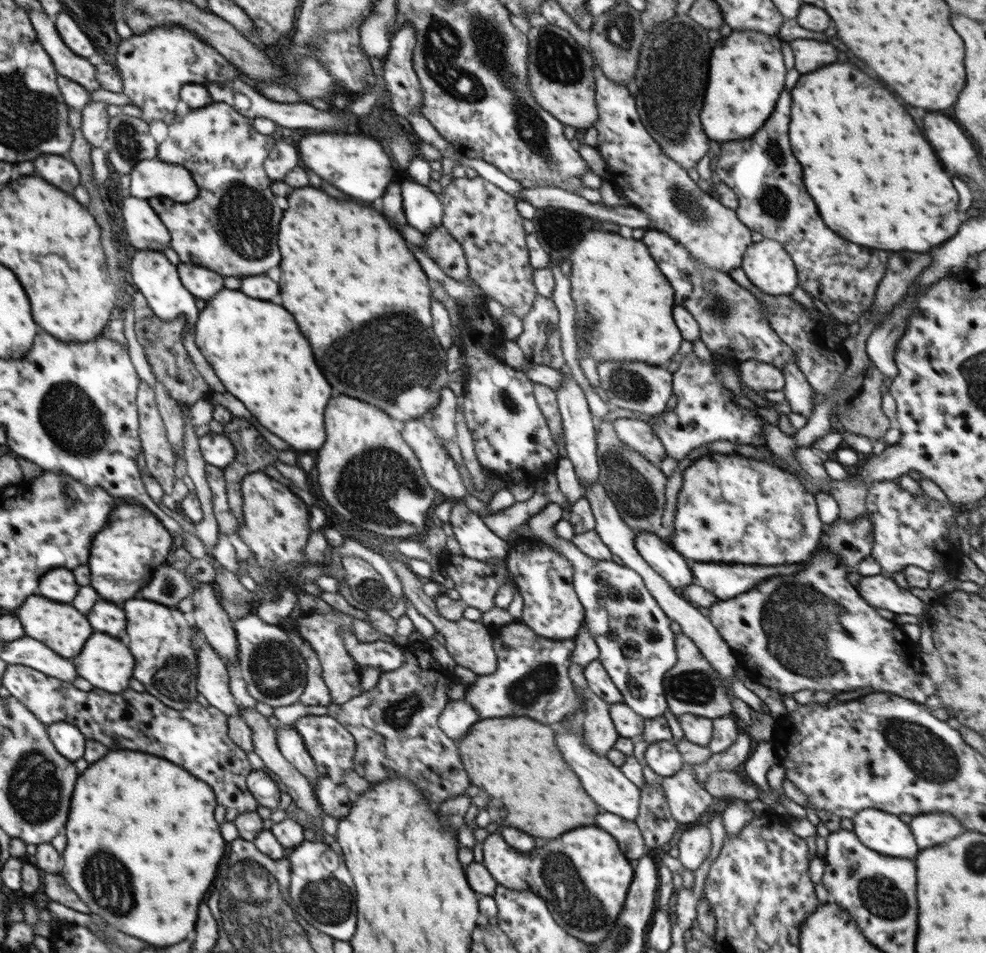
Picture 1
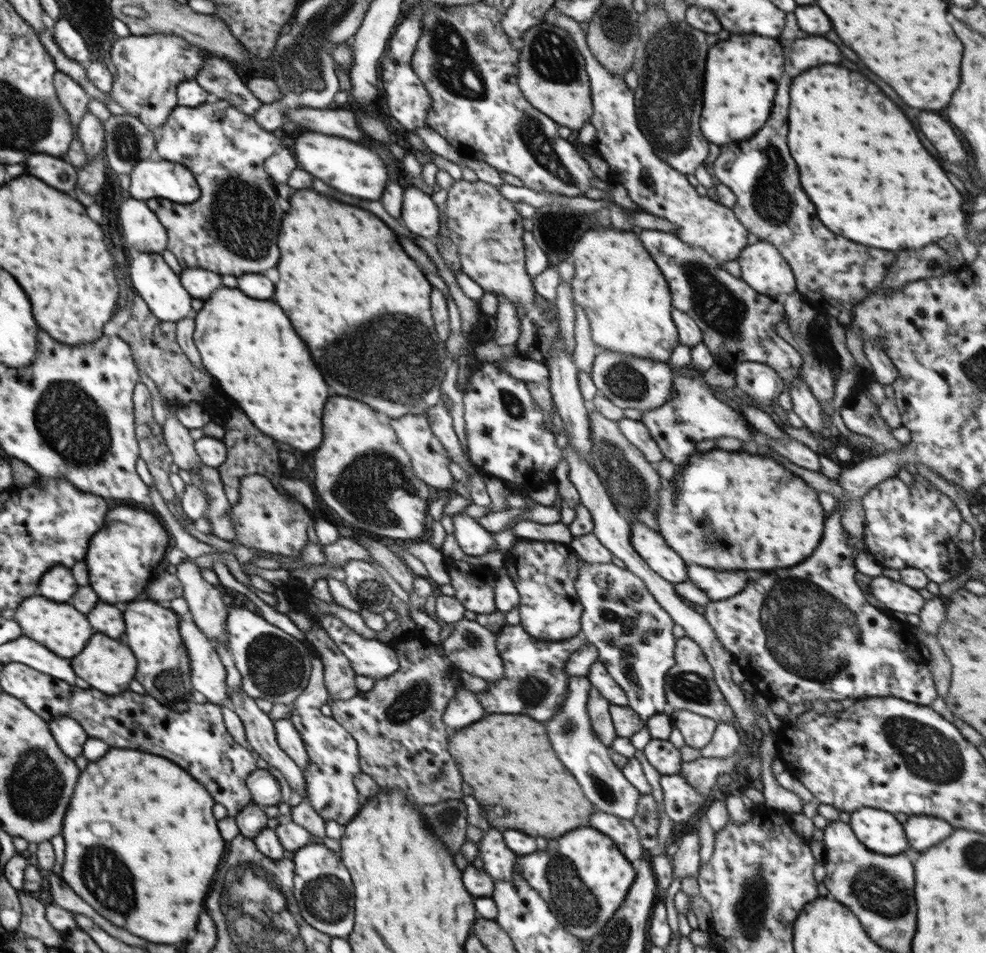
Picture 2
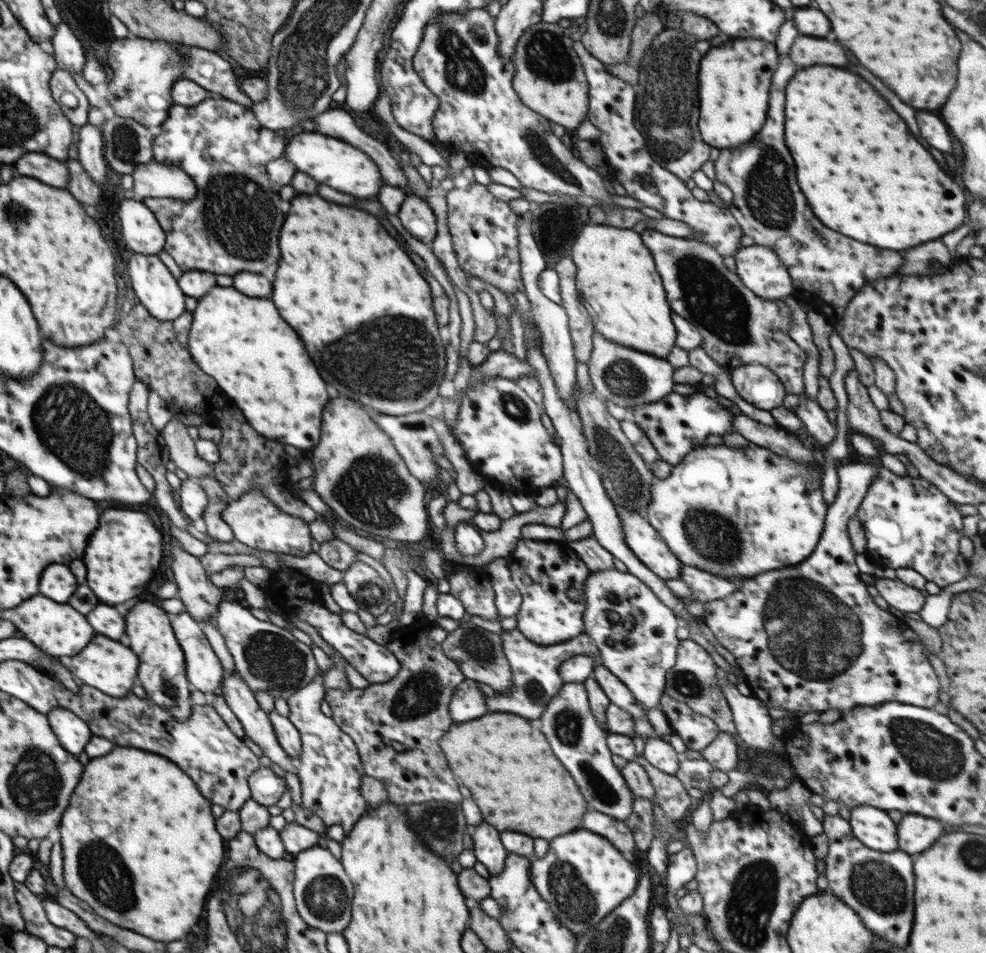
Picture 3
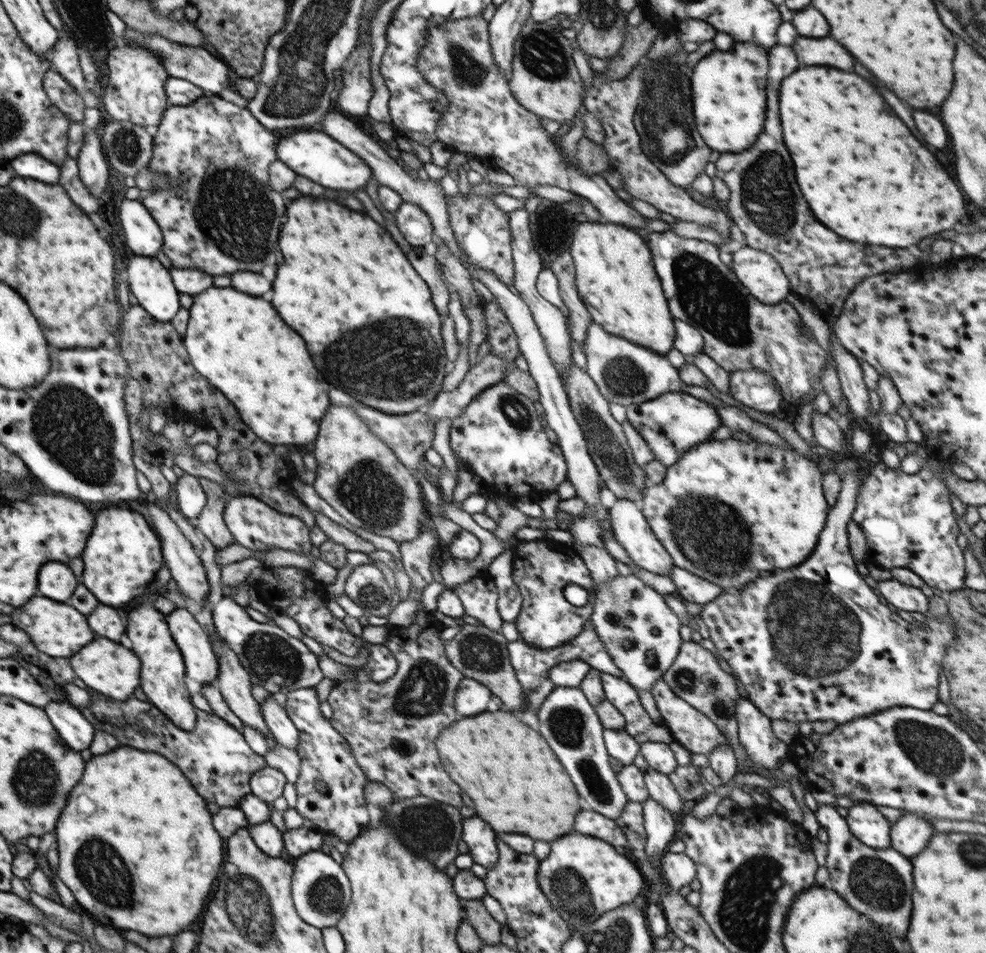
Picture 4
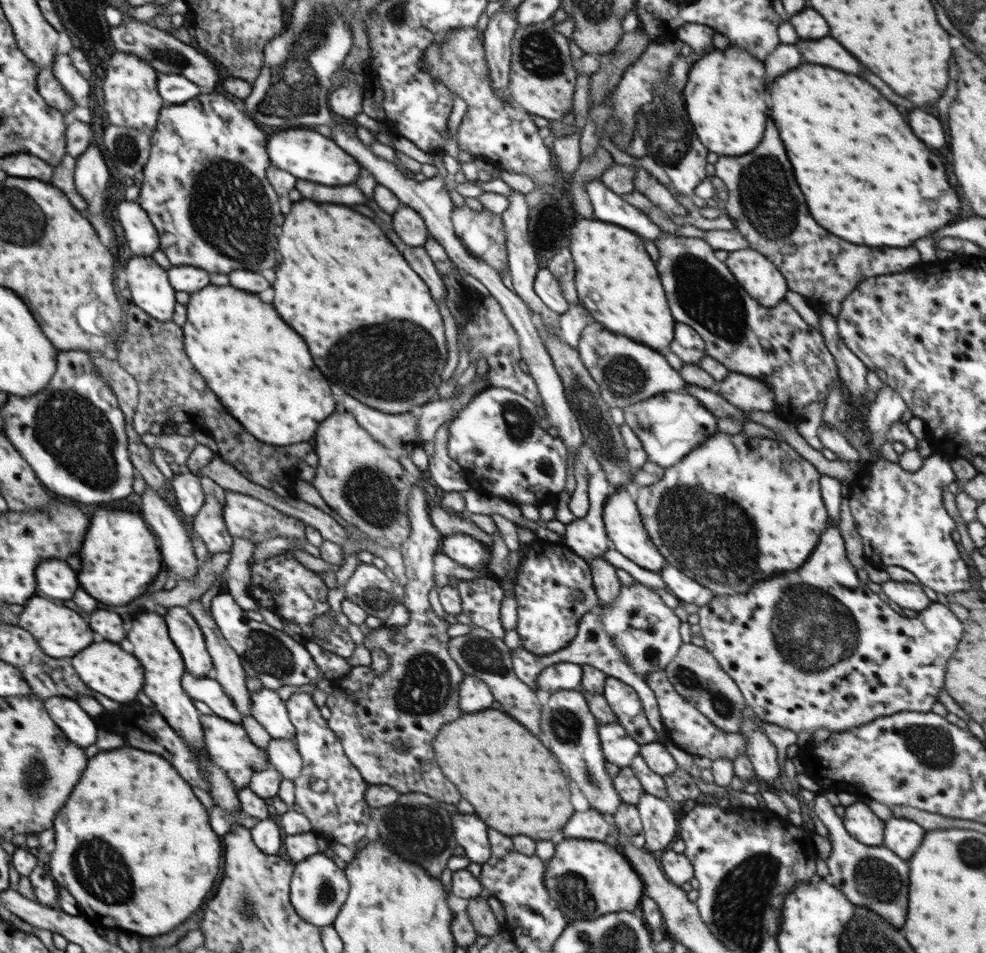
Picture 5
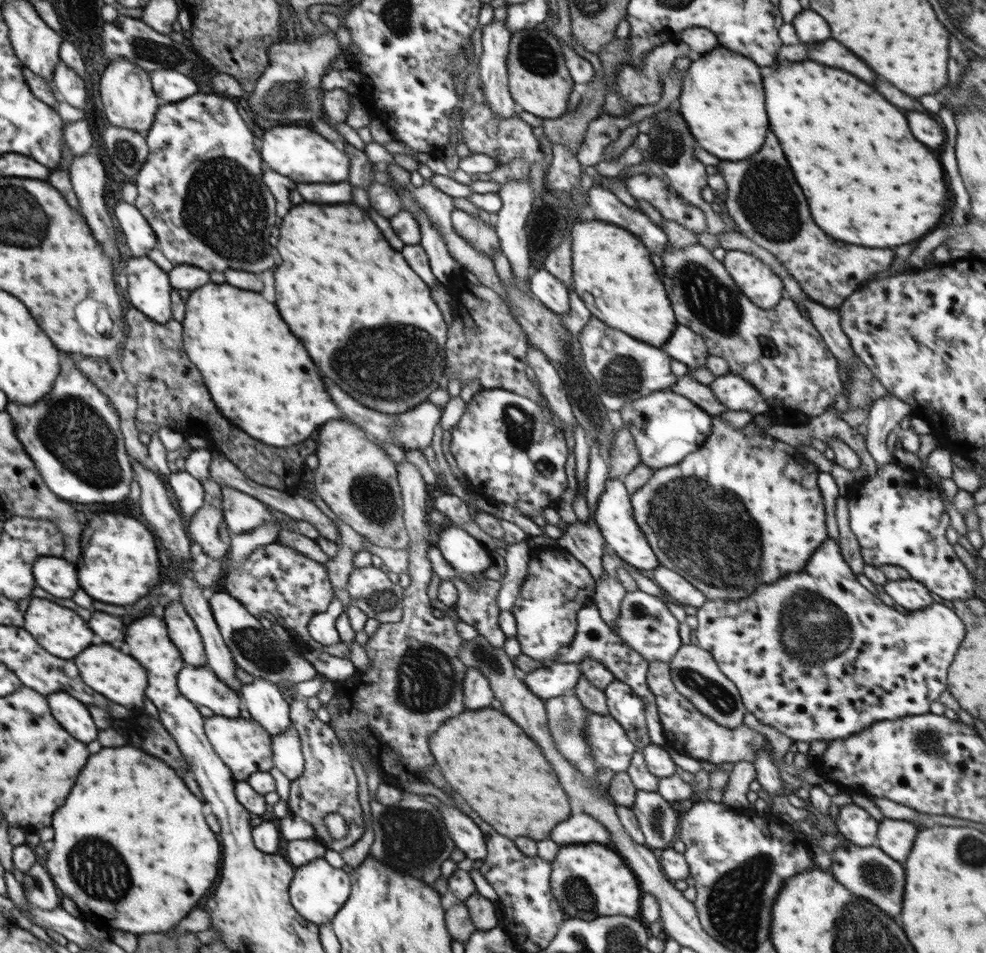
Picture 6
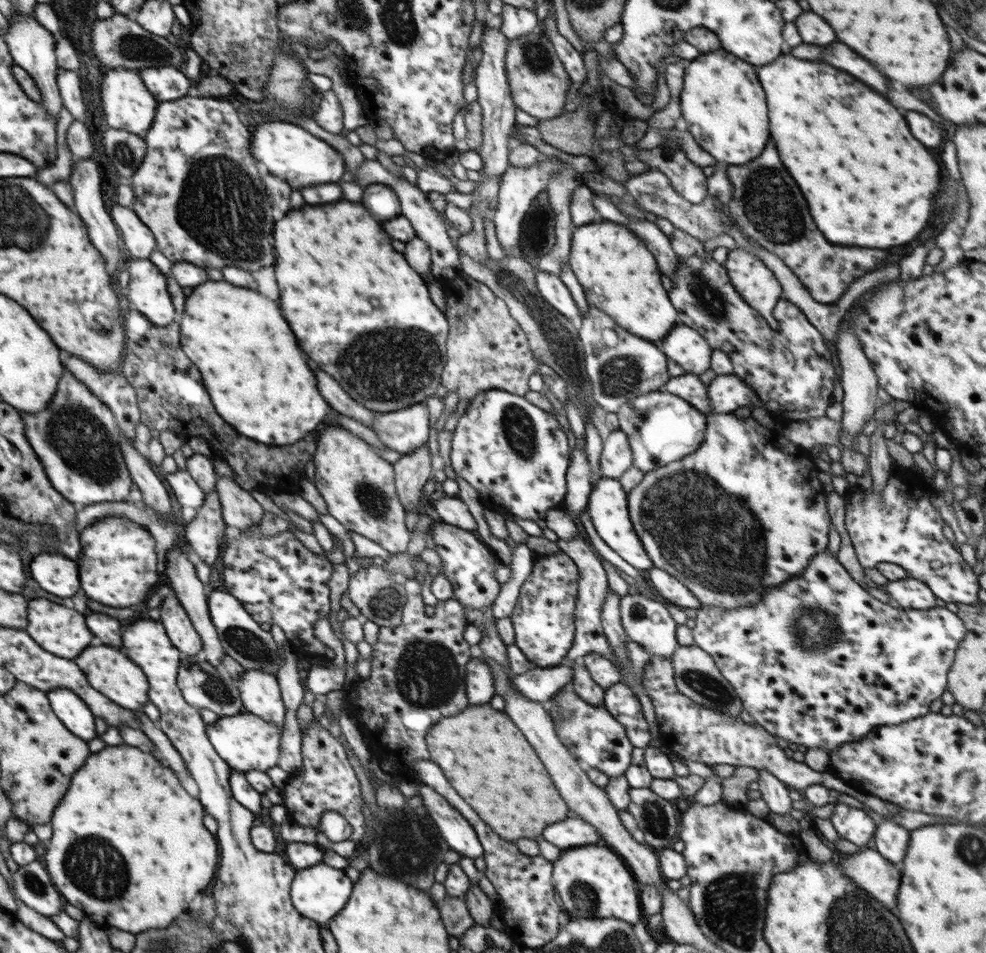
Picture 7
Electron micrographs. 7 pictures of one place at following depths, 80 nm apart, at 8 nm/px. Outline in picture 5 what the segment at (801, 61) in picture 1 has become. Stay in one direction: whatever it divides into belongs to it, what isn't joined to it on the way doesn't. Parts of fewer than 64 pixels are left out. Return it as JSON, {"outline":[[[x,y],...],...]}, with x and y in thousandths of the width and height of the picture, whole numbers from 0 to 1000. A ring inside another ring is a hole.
{"outline":[[[846,40],[809,42],[807,48],[809,48],[809,52],[817,65],[844,69],[844,71],[860,76],[860,78],[872,78],[874,76],[874,67],[860,52],[856,52],[856,48],[852,48]]]}

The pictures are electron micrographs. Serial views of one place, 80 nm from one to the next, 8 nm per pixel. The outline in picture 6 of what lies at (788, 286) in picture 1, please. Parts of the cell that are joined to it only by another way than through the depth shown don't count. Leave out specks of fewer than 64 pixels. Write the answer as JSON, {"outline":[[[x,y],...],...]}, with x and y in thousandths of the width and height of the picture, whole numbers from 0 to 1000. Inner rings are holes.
{"outline":[[[751,262],[738,263],[733,276],[765,321],[781,326],[790,320],[797,304],[792,290],[781,278]]]}

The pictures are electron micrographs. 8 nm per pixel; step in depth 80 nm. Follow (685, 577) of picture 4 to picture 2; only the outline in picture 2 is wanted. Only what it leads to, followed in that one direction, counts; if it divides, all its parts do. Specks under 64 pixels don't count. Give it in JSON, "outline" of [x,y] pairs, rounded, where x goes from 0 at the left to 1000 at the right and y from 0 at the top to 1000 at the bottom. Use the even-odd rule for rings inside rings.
{"outline":[[[697,593],[699,609],[716,621],[720,631],[736,630],[756,618],[763,600],[723,597]]]}

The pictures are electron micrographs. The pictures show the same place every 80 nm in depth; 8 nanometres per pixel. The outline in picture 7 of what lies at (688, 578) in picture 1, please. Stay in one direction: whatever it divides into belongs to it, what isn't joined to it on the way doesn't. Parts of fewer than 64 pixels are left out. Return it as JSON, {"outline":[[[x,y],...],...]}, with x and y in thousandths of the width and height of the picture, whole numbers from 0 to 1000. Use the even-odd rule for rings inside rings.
{"outline":[[[611,501],[597,518],[597,528],[594,535],[600,545],[601,551],[609,561],[609,565],[626,579],[635,590],[638,590],[647,598],[658,598],[662,595],[657,580],[649,569],[649,563],[643,556],[643,551],[639,546],[636,516],[632,513],[628,503]]]}

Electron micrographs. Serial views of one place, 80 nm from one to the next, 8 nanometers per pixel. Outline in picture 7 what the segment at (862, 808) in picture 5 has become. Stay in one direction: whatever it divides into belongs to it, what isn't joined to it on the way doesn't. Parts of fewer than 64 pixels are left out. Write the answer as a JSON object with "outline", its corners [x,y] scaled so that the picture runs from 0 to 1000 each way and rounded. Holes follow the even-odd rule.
{"outline":[[[848,839],[846,843],[848,847],[841,859],[851,877],[868,888],[874,890],[881,888],[882,881],[886,880],[889,865],[884,860],[879,850],[851,843]]]}

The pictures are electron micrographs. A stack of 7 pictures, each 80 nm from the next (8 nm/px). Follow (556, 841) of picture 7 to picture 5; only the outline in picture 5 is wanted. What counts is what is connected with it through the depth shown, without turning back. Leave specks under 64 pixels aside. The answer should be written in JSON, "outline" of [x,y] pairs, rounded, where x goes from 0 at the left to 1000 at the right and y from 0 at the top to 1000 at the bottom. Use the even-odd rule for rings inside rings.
{"outline":[[[596,849],[584,852],[572,869],[572,879],[600,880],[614,884],[620,889],[629,890],[628,871],[623,864],[617,863],[611,853]]]}

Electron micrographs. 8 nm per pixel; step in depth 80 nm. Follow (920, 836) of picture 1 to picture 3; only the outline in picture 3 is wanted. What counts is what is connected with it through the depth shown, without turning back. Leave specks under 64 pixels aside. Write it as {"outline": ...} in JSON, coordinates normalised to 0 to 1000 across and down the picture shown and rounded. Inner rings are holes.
{"outline":[[[917,854],[909,867],[912,892],[924,898],[943,890],[959,873],[955,861],[929,854]]]}

